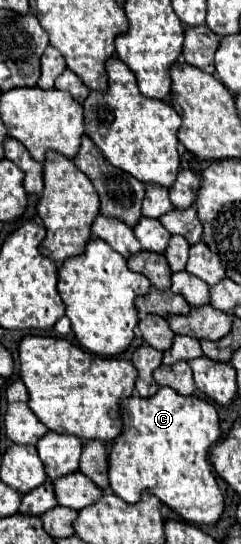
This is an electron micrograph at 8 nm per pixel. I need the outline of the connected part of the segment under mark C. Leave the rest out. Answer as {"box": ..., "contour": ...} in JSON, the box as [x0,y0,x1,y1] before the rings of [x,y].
{"box":[110,387,224,525],"contour":[[[170,387],[150,397],[130,397],[122,403],[124,431],[110,447],[110,487],[126,503],[138,503],[142,491],[156,495],[184,521],[214,525],[222,517],[224,497],[208,461],[210,449],[220,441],[220,421],[212,403],[184,397]]]}

